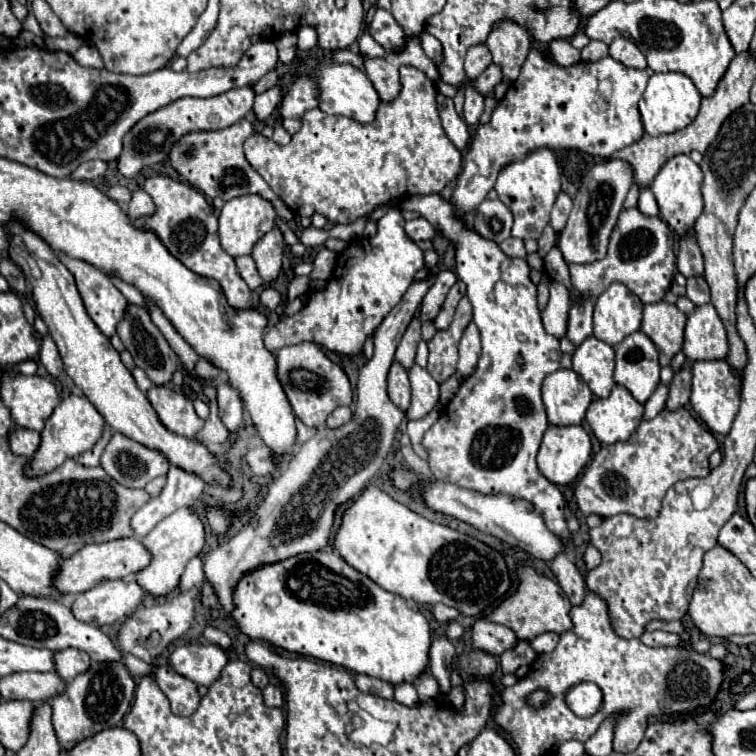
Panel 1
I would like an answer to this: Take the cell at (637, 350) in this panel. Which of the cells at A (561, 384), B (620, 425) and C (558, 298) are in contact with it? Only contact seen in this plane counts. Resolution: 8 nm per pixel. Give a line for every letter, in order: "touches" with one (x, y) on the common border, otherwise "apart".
A: apart
B: touches (629, 392)
C: apart

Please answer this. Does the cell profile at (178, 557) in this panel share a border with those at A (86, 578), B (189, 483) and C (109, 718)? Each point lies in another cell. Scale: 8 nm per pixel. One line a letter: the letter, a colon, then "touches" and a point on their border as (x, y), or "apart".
A: touches (148, 555)
B: touches (164, 518)
C: apart

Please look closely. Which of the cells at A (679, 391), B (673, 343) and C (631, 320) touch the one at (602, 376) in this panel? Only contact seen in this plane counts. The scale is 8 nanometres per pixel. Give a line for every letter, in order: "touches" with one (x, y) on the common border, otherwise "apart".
A: apart
B: apart
C: touches (601, 339)

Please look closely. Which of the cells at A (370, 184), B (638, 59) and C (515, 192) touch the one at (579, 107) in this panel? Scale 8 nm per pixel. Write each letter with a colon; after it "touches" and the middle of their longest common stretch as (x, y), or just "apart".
A: touches (461, 165)
B: touches (626, 64)
C: touches (522, 159)

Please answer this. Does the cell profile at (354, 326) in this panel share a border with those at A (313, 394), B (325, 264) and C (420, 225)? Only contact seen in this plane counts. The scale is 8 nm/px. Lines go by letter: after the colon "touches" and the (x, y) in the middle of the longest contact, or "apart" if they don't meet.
A: touches (300, 342)
B: touches (334, 267)
C: touches (407, 233)

